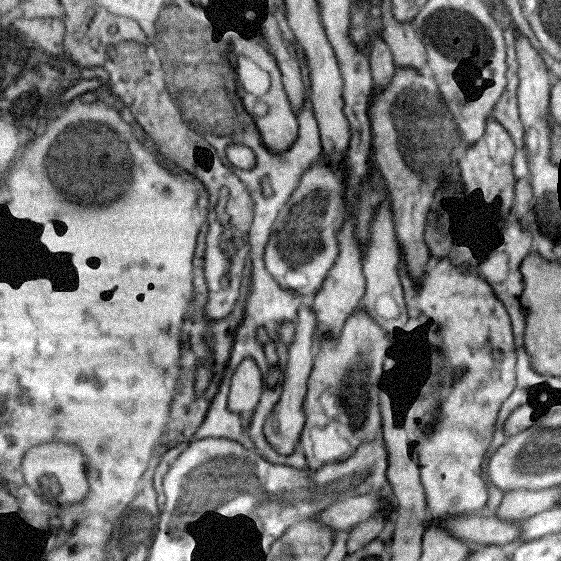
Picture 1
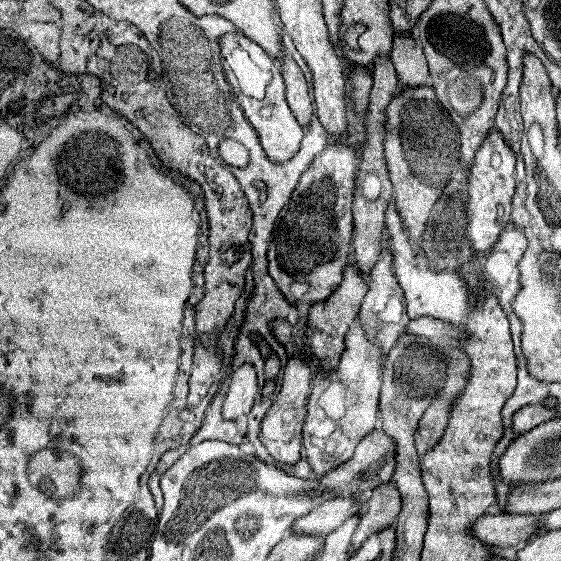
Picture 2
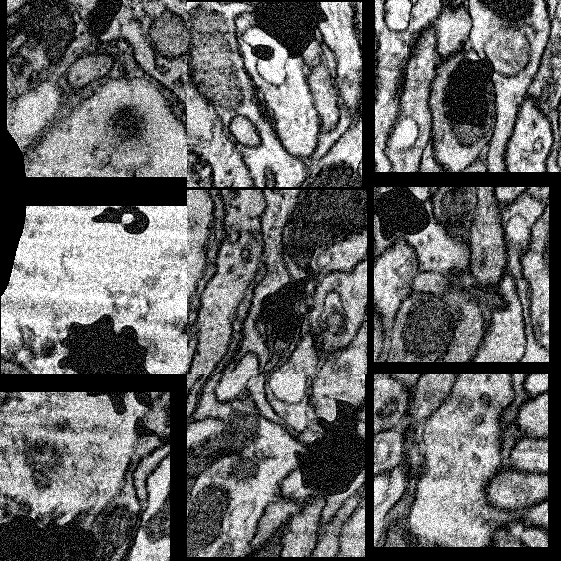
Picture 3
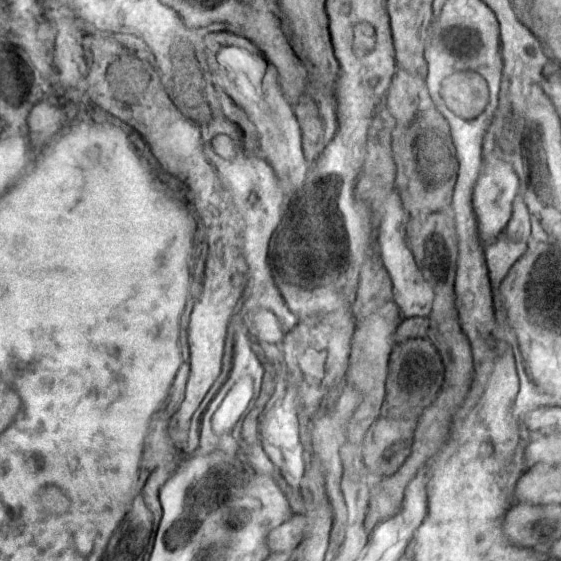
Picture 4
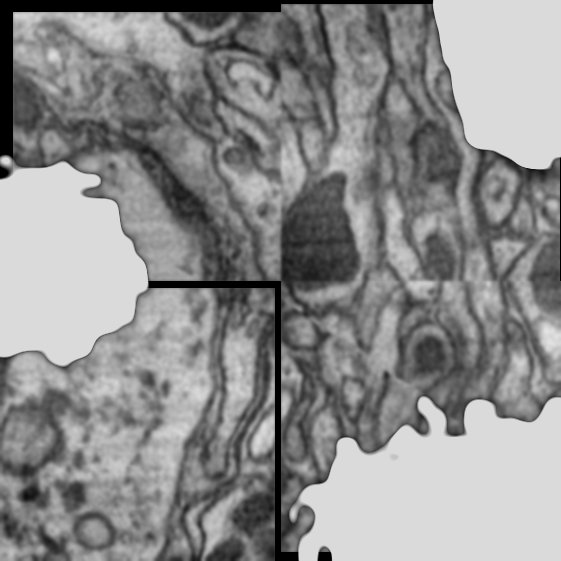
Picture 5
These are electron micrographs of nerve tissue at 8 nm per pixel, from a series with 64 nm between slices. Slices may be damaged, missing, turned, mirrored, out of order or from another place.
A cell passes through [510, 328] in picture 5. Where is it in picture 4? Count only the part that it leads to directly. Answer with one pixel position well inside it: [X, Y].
[496, 342]

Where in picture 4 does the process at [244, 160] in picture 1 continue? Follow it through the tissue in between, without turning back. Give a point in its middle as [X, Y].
[221, 145]

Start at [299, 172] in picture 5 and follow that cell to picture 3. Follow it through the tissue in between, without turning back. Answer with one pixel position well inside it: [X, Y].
[294, 116]

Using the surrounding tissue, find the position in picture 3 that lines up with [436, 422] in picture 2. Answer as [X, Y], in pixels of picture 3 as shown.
[440, 378]

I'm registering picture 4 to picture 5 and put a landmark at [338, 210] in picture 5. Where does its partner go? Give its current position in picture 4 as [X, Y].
[336, 209]

